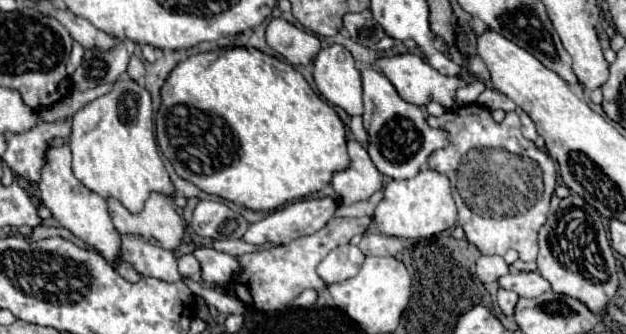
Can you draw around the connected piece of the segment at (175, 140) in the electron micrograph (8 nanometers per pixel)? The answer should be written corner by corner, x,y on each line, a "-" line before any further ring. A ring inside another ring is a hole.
225,48
225,50
213,50
213,52
203,52
203,54
193,54
187,60
179,62
173,72
169,74
165,86
161,88
161,98
163,106
157,112
155,124
157,124
157,142
163,152
163,156
173,164
175,172
193,182
197,188
201,188
207,194
219,196
223,200
231,200
237,206
249,208
249,210
261,210
261,212
271,212
281,208
283,204
297,202
313,192
321,192
331,184
331,178
339,170
347,170
351,166
351,158
347,154
347,138
345,138
345,124
341,122
339,114
321,98
315,94
315,90
309,88
305,78
289,64
283,62
275,56
269,56
261,50
255,48

